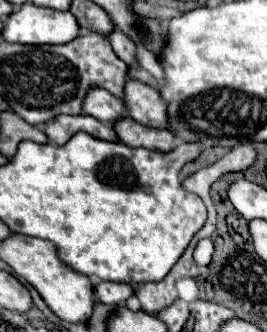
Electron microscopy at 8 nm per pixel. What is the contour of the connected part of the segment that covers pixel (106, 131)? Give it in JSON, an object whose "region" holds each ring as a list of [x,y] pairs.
{"region":[[[58,116],[58,120],[46,124],[46,136],[48,142],[54,146],[64,146],[76,132],[88,132],[90,136],[96,136],[100,140],[114,142],[118,140],[116,132],[112,126],[102,124],[100,120],[92,116]]]}

